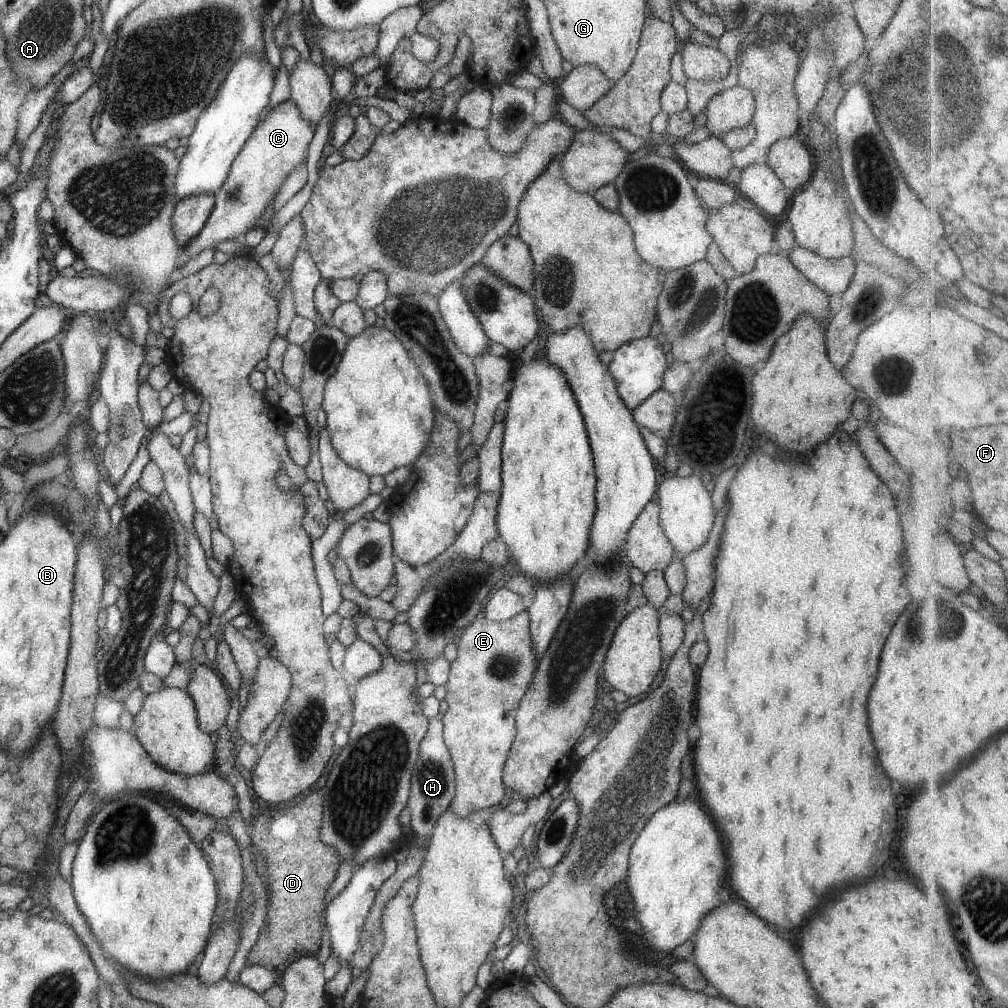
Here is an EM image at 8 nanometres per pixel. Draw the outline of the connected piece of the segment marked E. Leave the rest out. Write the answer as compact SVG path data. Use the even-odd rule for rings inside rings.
M526 610L501 622L490 621L478 615L463 628L455 643L456 656L450 662L449 676L443 684L446 689L444 700L447 702L447 709L440 721L444 743L449 751L454 770L455 794L447 809L451 809L458 817L466 817L471 811L489 812L497 807L499 800L505 794L502 768L515 736L514 718L517 705L531 682L537 660L532 653Z

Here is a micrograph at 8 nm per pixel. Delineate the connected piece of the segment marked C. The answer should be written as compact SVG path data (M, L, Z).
M291 99L276 104L266 112L245 141L244 147L232 160L225 180L214 194L214 205L204 225L181 248L188 260L195 258L205 248L215 250L215 244L223 240L240 239L254 227L265 207L272 204L285 176L295 166L306 162L306 148L315 127L300 117L298 108Z

